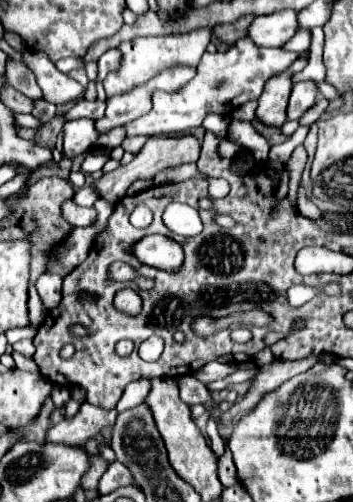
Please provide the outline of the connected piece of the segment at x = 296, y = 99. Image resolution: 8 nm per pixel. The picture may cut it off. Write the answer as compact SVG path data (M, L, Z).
M312 80L294 84L290 100L288 100L288 120L300 120L302 114L316 104L316 96L318 92Z

